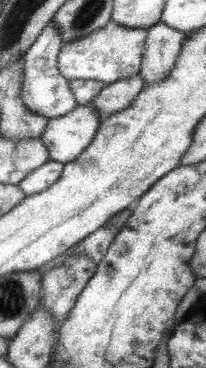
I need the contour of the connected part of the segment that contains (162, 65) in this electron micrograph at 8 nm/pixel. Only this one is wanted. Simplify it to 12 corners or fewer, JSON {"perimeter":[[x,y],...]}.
{"perimeter":[[161,22],[146,30],[143,88],[169,76],[186,38]]}

